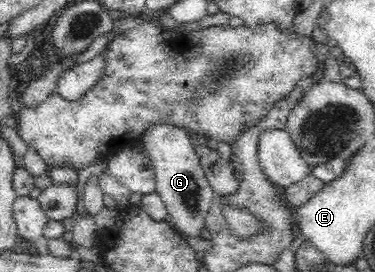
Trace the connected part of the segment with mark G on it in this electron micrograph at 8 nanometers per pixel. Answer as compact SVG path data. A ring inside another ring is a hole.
M157 121L157 124L147 127L139 135L132 147L134 146L140 146L154 165L157 192L167 206L171 223L176 225L173 229L179 234L179 238L186 240L187 237L199 235L199 229L205 227L205 217L213 204L215 194L207 182L193 139L187 137L184 129Z

